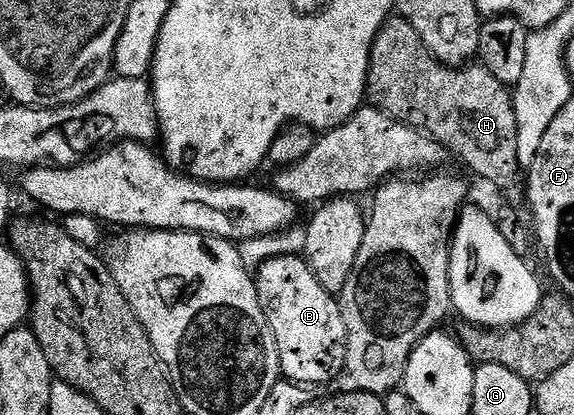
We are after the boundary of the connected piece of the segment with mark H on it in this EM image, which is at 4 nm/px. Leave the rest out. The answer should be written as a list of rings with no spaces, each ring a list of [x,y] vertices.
[[[392,16],[380,28],[371,49],[365,98],[389,117],[436,138],[485,181],[496,182],[503,190],[513,189],[518,182],[520,185],[512,91],[482,64],[452,68],[437,61],[407,19]]]

